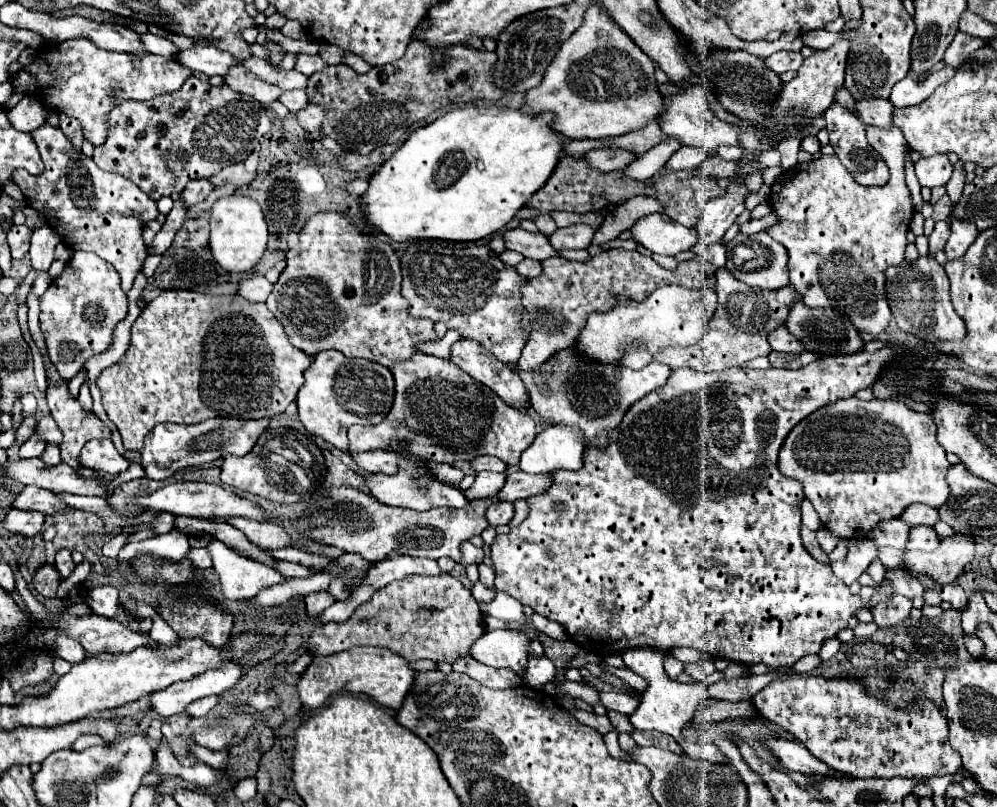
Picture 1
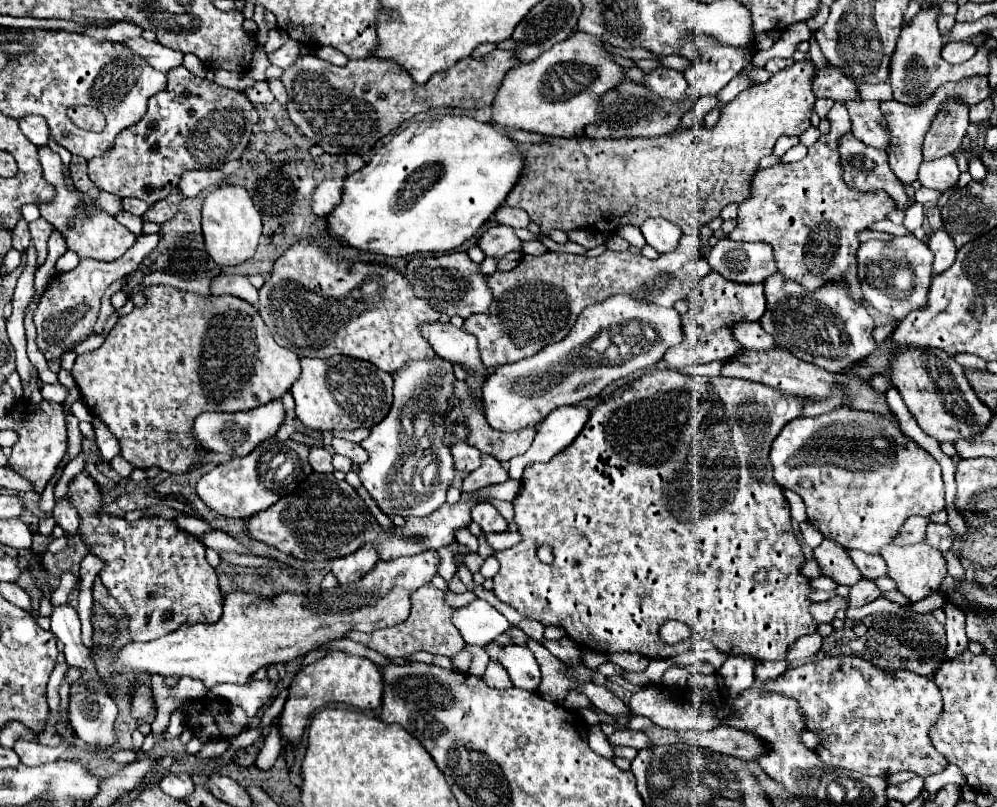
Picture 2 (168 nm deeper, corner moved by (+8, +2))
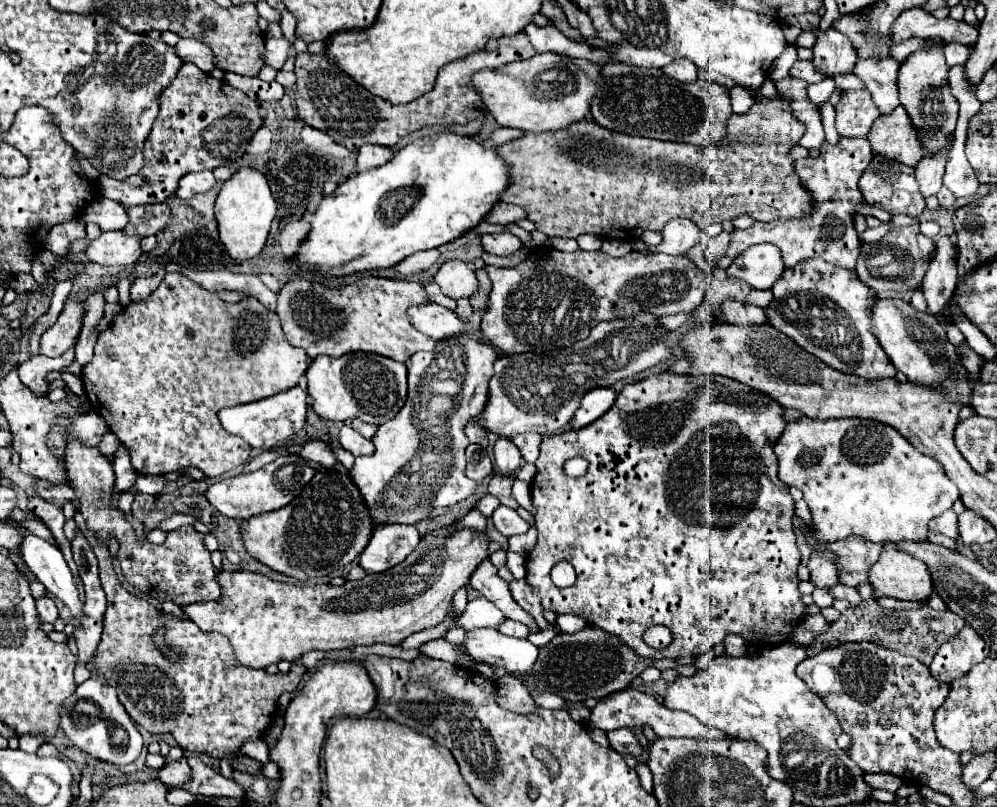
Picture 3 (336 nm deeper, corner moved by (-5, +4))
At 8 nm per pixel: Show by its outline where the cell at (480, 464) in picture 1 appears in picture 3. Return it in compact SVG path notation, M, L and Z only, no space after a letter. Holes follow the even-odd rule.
M470 444L466 448L466 458L468 458L468 464L466 464L466 476L468 478L472 478L476 482L482 482L486 476L490 476L494 472L488 450L484 450L482 446Z

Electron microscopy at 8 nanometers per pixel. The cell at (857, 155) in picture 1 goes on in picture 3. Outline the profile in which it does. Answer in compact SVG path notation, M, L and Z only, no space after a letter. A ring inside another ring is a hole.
M874 158L860 178L860 192L866 202L870 202L872 206L878 206L890 214L908 214L908 216L916 218L926 208L926 202L920 196L918 184L914 180L914 168L902 166L898 162L888 162L888 160L880 162L880 158Z

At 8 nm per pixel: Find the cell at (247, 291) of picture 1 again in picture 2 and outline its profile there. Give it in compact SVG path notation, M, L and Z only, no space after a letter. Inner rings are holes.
M217 276L211 282L211 294L213 296L231 294L247 300L253 306L257 304L257 288L249 282L247 276Z

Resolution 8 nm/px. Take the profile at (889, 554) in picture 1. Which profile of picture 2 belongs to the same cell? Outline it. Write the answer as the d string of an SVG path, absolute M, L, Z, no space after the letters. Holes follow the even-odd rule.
M839 406L837 410L829 412L829 414L821 414L821 416L813 416L813 418L805 418L805 416L799 416L795 420L791 420L789 424L785 424L785 428L781 430L781 434L775 438L773 446L771 446L771 454L769 454L769 460L773 464L773 476L777 480L777 484L785 490L793 490L797 492L805 506L807 506L807 518L809 522L829 540L841 544L843 548L847 550L863 550L867 554L879 554L881 548L885 544L891 544L893 536L897 534L899 526L903 524L905 518L913 516L913 514L921 514L921 516L929 516L933 512L939 512L945 508L945 488L943 488L943 478L941 478L941 466L939 462L927 452L923 450L917 442L913 442L899 426L897 420L893 418L887 418L887 416L881 416L877 412L857 412L855 408L847 408L847 406Z

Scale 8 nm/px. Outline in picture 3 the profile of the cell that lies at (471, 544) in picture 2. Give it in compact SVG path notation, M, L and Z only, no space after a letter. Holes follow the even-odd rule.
M472 508L462 520L458 520L458 526L460 528L472 528L476 532L484 532L486 530L486 516L478 508Z

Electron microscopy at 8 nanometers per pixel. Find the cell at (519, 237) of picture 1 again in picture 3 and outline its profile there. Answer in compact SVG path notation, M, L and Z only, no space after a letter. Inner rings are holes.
M508 232L484 234L484 236L480 238L480 242L482 242L482 248L484 248L486 252L496 254L496 256L510 256L510 254L514 254L516 250L522 248L522 242L520 242L516 236L508 234Z

